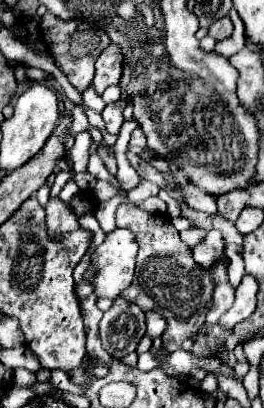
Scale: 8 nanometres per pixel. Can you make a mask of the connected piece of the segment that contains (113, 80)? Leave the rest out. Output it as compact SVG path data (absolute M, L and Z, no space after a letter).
M110 43L110 45L100 53L100 57L98 57L98 61L96 61L94 83L92 83L92 87L96 89L98 95L102 95L106 87L120 83L122 61L124 61L124 55L122 55L120 47L116 47L114 43Z

